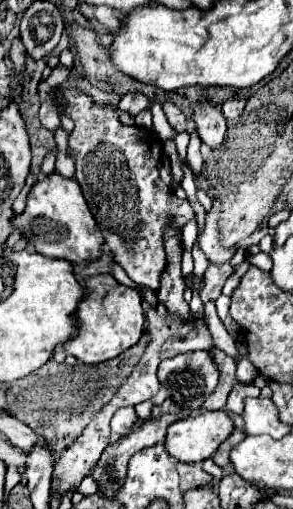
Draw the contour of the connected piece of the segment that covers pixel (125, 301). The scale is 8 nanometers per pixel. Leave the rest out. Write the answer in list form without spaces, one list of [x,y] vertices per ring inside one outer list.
[[[95,275],[85,279],[85,303],[77,309],[77,323],[81,325],[81,333],[67,341],[63,347],[67,353],[77,357],[87,365],[97,365],[101,361],[109,361],[129,347],[133,347],[143,331],[145,331],[145,311],[143,297],[137,289],[119,283],[113,275]]]

